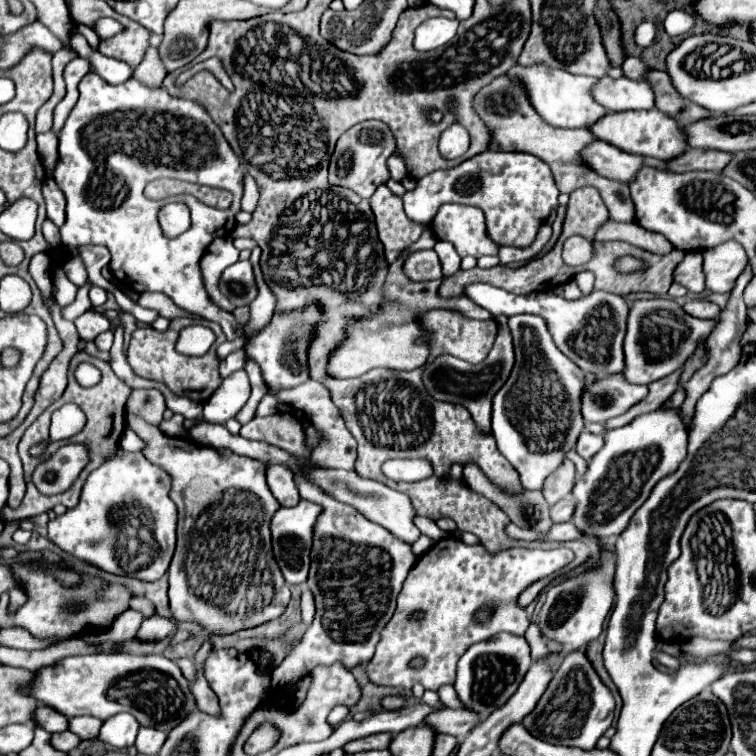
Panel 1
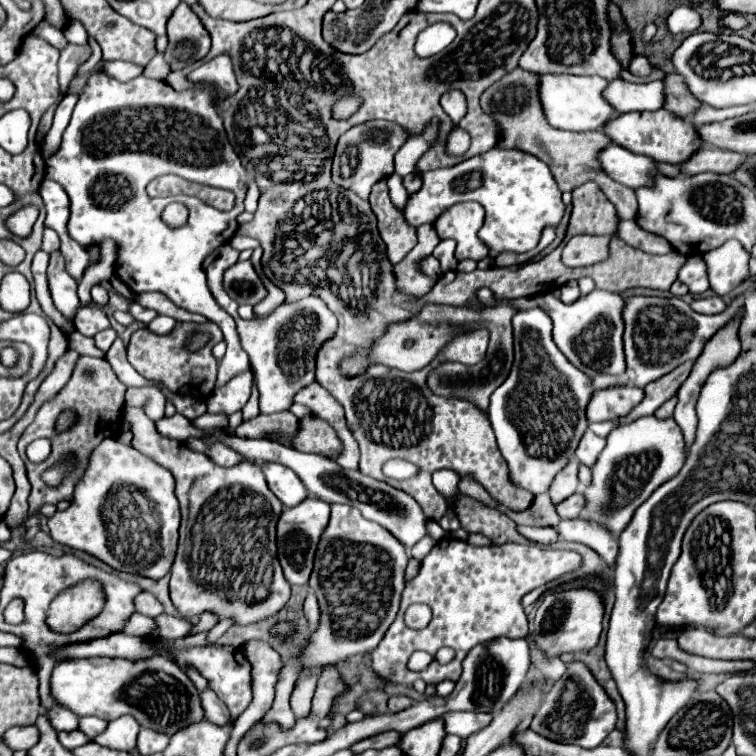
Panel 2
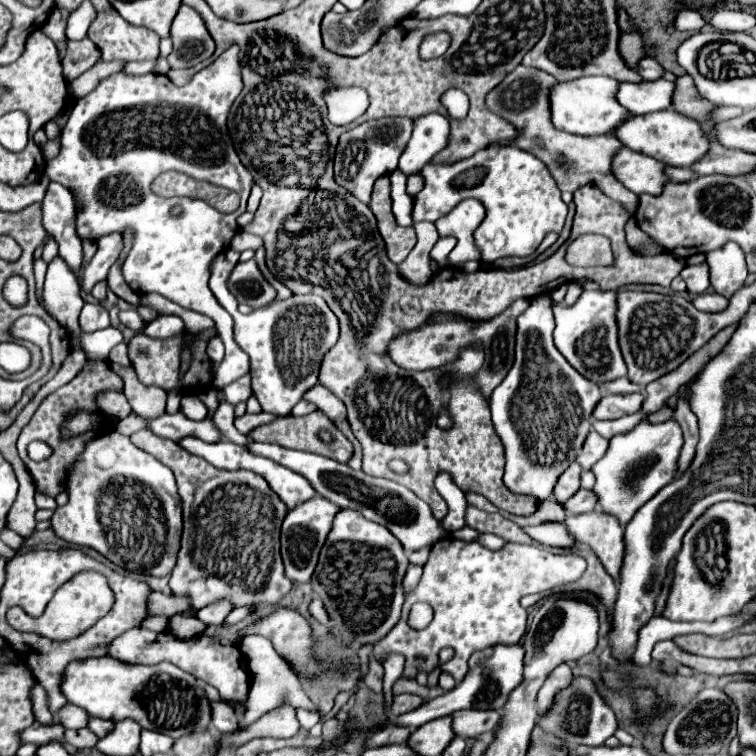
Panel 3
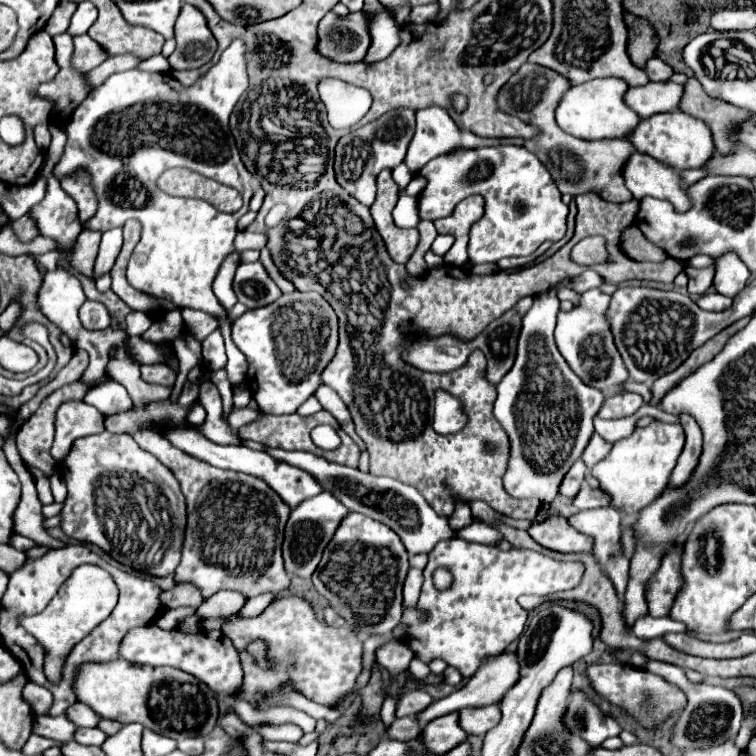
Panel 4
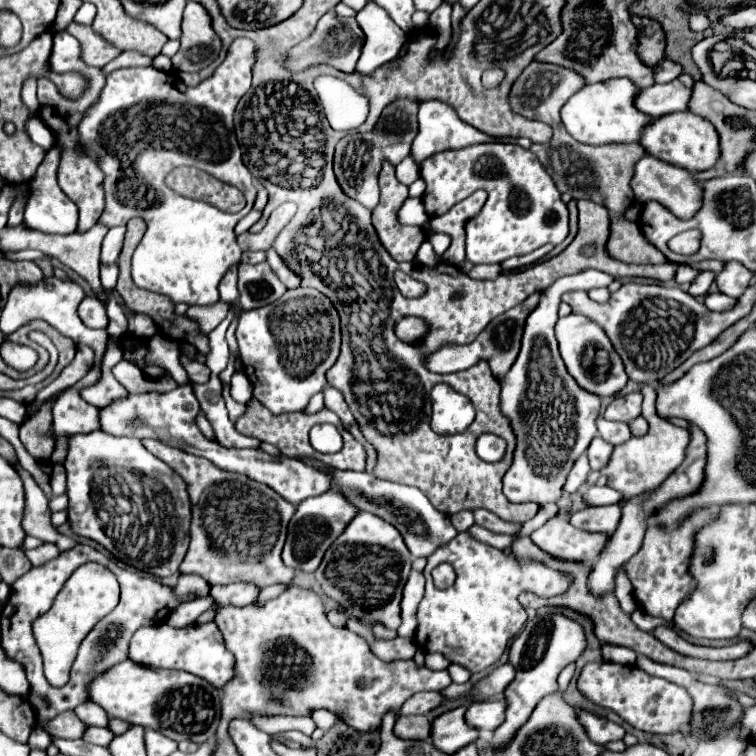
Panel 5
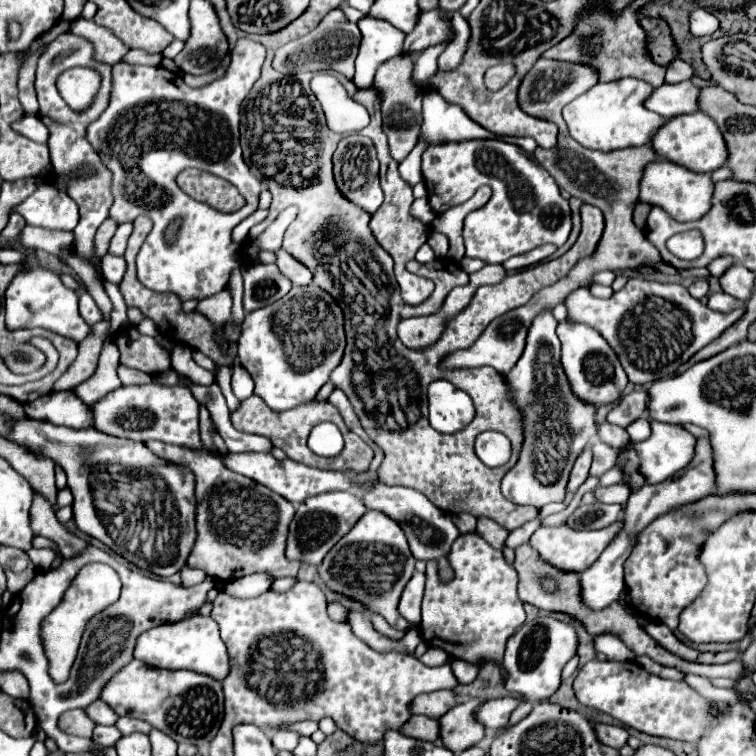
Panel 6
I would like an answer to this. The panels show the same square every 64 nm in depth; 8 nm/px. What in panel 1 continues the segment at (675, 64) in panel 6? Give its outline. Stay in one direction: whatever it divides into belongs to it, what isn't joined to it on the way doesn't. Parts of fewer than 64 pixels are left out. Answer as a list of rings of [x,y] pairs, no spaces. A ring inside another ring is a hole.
[[[626,58],[624,64],[622,64],[622,72],[624,72],[624,76],[630,78],[630,80],[640,80],[646,70],[648,70],[648,68],[644,66],[644,62],[642,62],[640,58]]]

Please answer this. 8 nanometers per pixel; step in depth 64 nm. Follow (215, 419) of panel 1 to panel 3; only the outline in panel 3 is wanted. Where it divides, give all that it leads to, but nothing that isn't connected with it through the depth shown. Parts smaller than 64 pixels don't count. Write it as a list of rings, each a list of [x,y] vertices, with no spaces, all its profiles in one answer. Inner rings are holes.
[[[250,374],[242,376],[240,380],[234,380],[232,384],[218,388],[216,390],[218,402],[228,402],[230,406],[238,406],[240,402],[246,402],[252,396],[252,388],[250,388]]]

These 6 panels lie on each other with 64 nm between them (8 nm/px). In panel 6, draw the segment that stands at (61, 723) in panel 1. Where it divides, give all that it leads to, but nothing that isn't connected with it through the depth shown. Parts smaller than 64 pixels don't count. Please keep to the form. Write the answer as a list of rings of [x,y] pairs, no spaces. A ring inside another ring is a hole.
[[[96,700],[94,704],[90,704],[88,708],[84,708],[84,712],[92,722],[104,724],[104,726],[112,726],[118,720],[118,716],[112,712],[112,708],[108,708],[102,700]]]

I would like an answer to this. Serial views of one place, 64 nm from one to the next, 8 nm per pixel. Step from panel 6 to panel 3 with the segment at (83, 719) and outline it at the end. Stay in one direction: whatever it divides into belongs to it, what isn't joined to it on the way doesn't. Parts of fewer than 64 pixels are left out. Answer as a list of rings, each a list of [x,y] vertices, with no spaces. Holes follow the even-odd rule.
[[[34,722],[30,728],[18,734],[22,744],[36,744],[36,746],[46,744],[50,740],[62,740],[62,736],[64,736],[64,728],[60,728],[60,724],[56,722],[52,726],[42,726],[40,722]]]

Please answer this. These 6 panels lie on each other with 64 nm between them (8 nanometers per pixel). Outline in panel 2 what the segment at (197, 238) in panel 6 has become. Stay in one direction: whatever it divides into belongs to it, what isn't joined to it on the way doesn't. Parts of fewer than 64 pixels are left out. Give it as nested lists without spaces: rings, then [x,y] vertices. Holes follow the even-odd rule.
[[[222,54],[222,56],[212,58],[210,62],[204,62],[202,66],[198,66],[198,70],[194,70],[192,82],[198,82],[198,90],[174,92],[166,82],[150,80],[144,76],[138,76],[138,78],[122,84],[118,80],[108,78],[102,72],[94,72],[88,78],[88,82],[80,94],[80,100],[72,112],[70,124],[62,134],[60,150],[52,158],[46,160],[46,178],[58,182],[70,198],[68,236],[82,246],[100,244],[106,238],[112,240],[116,244],[116,264],[114,264],[116,276],[132,292],[136,292],[136,294],[162,292],[176,306],[180,306],[188,312],[202,314],[220,326],[220,330],[224,332],[224,340],[228,344],[226,356],[218,364],[216,386],[220,386],[220,384],[226,384],[238,372],[250,370],[250,360],[248,360],[248,354],[240,346],[234,318],[216,304],[216,300],[212,298],[212,294],[206,286],[206,274],[202,270],[202,262],[216,246],[228,242],[232,238],[232,234],[236,232],[236,228],[238,228],[236,216],[244,210],[242,200],[246,194],[248,176],[246,176],[246,170],[244,170],[238,154],[234,152],[234,148],[230,146],[230,142],[226,138],[222,120],[212,106],[212,94],[204,86],[204,82],[212,84],[218,90],[218,96],[234,94],[238,90],[230,58],[226,54]],[[162,174],[176,174],[190,182],[206,182],[208,186],[214,186],[214,188],[232,190],[236,196],[236,204],[234,204],[232,212],[220,212],[208,204],[202,204],[202,200],[198,200],[198,198],[188,198],[188,196],[150,198],[146,194],[144,184],[148,184],[150,180],[154,180]],[[170,202],[182,202],[190,210],[188,224],[178,230],[170,230],[160,218],[164,206]]]

